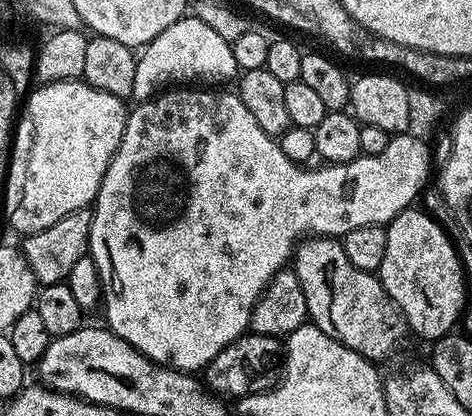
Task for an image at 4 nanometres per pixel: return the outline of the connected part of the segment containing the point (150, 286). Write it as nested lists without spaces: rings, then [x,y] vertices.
[[[164,91],[156,93],[151,99],[144,102],[137,102],[135,106],[128,112],[128,120],[126,121],[126,129],[122,141],[118,145],[115,157],[110,161],[110,165],[104,174],[104,180],[100,186],[100,192],[97,193],[94,206],[91,208],[92,224],[90,225],[90,233],[88,234],[88,255],[94,261],[94,265],[100,274],[100,282],[102,287],[102,308],[104,307],[104,319],[108,330],[114,332],[118,337],[122,337],[134,349],[138,349],[148,359],[153,359],[155,363],[161,363],[164,367],[172,367],[175,371],[186,371],[196,373],[207,368],[214,357],[218,357],[218,353],[222,353],[226,348],[232,346],[241,335],[249,330],[252,321],[252,310],[254,305],[260,299],[260,295],[267,289],[268,283],[275,275],[285,270],[284,263],[293,258],[297,243],[301,242],[305,237],[343,237],[346,233],[350,233],[350,229],[362,229],[362,225],[374,225],[375,223],[387,225],[392,222],[395,215],[400,215],[403,211],[409,210],[413,206],[412,203],[416,199],[416,194],[424,187],[424,182],[428,179],[428,147],[423,138],[417,138],[411,133],[396,133],[389,138],[386,149],[382,149],[382,153],[377,155],[365,155],[361,153],[357,159],[352,159],[349,163],[330,163],[320,165],[320,168],[312,167],[313,165],[301,165],[290,161],[290,157],[286,157],[286,153],[282,153],[279,142],[273,136],[267,135],[258,125],[258,121],[254,121],[254,116],[250,113],[250,109],[246,109],[246,105],[242,105],[239,94],[228,91]]]

